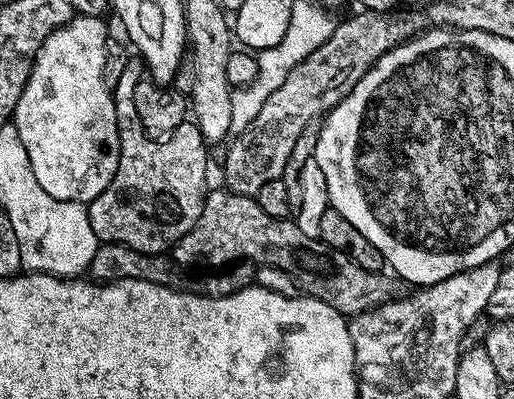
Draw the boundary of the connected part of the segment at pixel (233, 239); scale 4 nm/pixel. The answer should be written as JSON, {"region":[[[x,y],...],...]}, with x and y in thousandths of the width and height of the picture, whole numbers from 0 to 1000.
{"region":[[[424,466],[416,481],[414,474],[401,479],[391,544],[383,549],[379,566],[372,566],[372,576],[364,576],[364,586],[356,586],[356,596],[348,596],[337,614],[333,649],[339,662],[360,677],[366,672],[422,677],[432,667],[451,664],[455,657],[490,657],[500,667],[541,672],[570,699],[570,709],[591,739],[636,757],[636,767],[660,777],[673,797],[685,797],[702,782],[735,772],[737,764],[767,749],[768,742],[763,689],[757,694],[741,682],[706,677],[691,657],[683,657],[683,647],[675,647],[675,637],[660,637],[652,627],[644,627],[644,617],[636,617],[623,596],[597,596],[597,586],[589,586],[589,576],[582,576],[582,566],[568,549],[527,546],[527,536],[519,536],[519,526],[512,526],[500,514],[494,494],[467,491],[430,466]]]}

